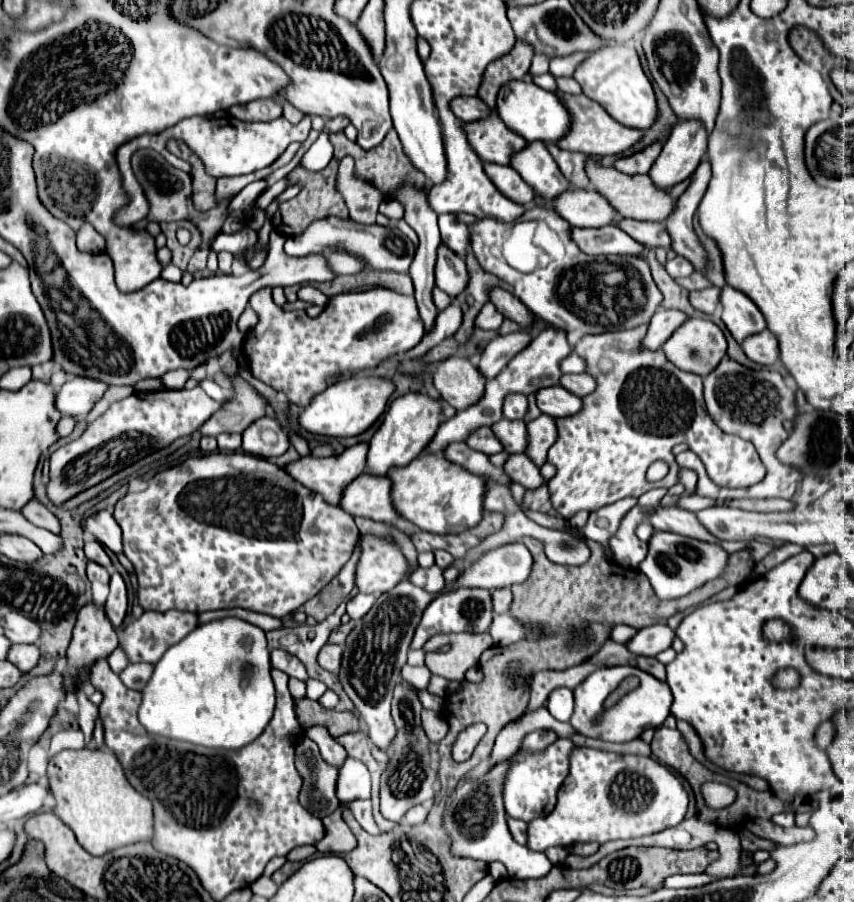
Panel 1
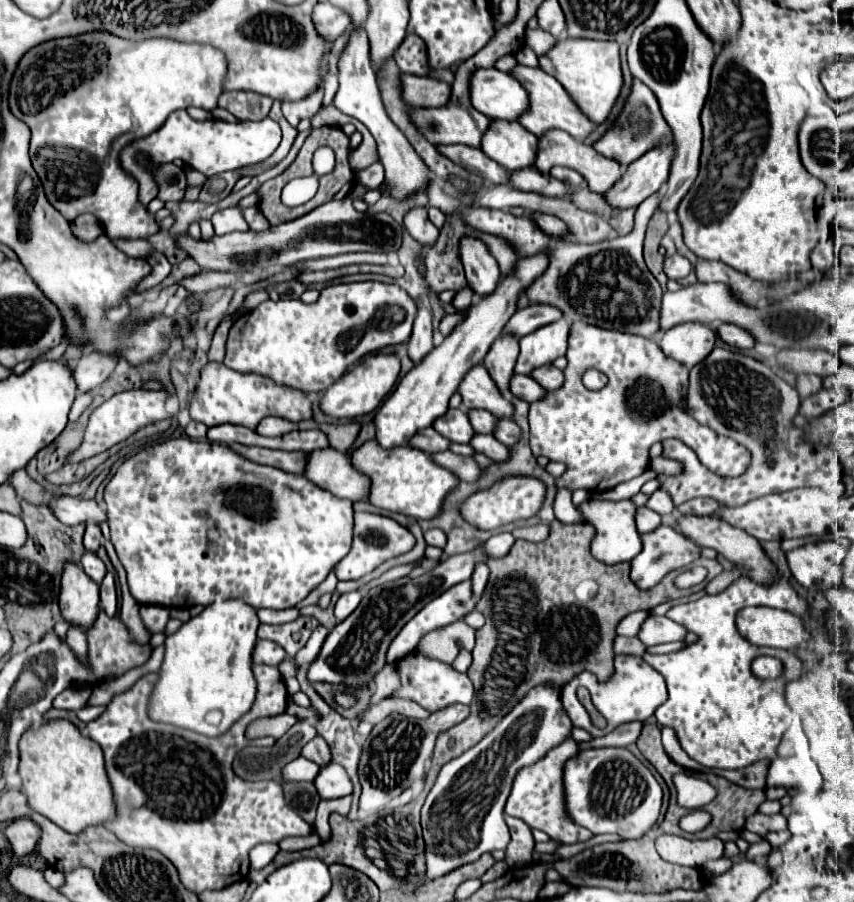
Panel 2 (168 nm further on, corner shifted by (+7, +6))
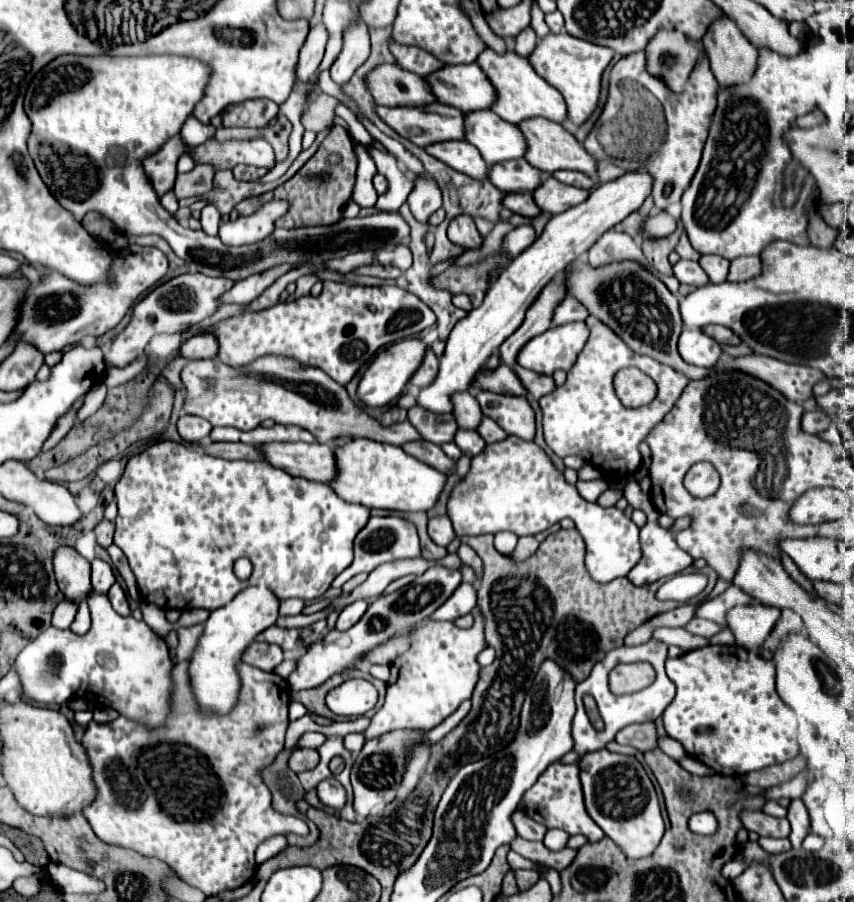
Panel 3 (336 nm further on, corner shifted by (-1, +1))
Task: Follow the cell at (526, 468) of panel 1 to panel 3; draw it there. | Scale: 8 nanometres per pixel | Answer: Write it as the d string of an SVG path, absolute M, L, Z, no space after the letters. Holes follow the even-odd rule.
M459 429L459 431L457 431L455 443L457 443L457 447L463 451L463 455L467 455L467 457L475 457L475 455L483 453L483 449L487 447L485 439L483 439L477 431L469 433L469 431L465 431L465 429Z

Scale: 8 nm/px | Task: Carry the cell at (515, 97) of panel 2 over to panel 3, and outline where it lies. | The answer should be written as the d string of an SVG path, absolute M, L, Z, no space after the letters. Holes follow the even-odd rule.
M477 63L445 65L427 77L437 93L437 101L463 109L465 113L491 109L497 101L497 89Z

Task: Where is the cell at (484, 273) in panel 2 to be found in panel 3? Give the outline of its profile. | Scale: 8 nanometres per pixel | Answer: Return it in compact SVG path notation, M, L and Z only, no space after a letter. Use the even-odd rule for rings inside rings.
M455 217L449 225L449 239L465 251L481 249L483 245L483 235L477 231L471 217Z

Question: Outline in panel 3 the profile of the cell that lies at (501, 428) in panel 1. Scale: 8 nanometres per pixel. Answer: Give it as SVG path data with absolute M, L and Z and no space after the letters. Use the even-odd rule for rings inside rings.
M463 391L457 397L453 397L453 407L453 415L457 417L461 429L477 429L481 425L483 413L477 405L477 399L469 391Z

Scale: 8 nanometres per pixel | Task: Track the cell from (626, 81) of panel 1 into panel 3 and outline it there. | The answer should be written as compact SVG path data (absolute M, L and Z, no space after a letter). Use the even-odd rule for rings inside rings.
M559 33L559 35L549 35L545 37L545 41L537 43L537 51L533 51L533 57L529 57L529 63L545 81L549 81L553 87L561 91L569 109L569 121L579 127L591 117L591 113L599 105L603 71L611 63L613 55L615 51L609 47L575 39L569 33Z

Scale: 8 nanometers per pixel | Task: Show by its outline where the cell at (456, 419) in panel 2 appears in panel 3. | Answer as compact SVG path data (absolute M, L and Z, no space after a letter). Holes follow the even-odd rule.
M415 407L409 409L409 421L425 437L425 441L431 441L435 445L453 441L455 433L459 431L459 425L453 415L433 417L433 413L421 413L421 409Z

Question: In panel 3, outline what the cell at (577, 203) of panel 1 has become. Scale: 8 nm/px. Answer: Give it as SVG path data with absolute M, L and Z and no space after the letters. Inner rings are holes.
M517 159L491 167L489 179L503 193L533 193L541 185L543 173L531 167L525 159Z

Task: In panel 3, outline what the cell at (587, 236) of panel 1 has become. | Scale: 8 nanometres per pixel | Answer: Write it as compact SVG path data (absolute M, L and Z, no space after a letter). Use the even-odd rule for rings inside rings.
M531 193L507 195L505 207L511 209L513 213L517 213L517 215L523 215L523 217L537 217L537 215L541 215L541 209L535 205Z

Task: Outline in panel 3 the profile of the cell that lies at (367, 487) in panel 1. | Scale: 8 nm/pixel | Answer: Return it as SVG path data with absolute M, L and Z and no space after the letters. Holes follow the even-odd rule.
M327 443L261 445L267 463L309 481L331 483L337 477L335 449Z

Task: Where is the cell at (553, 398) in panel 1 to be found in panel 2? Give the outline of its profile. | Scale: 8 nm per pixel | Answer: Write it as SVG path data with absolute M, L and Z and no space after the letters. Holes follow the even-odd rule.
M513 374L513 380L509 382L509 390L513 396L527 400L527 402L533 402L533 400L539 400L545 396L545 390L531 376Z

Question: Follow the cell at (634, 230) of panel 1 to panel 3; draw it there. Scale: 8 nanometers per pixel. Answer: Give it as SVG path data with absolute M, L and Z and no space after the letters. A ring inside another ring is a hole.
M545 177L545 185L541 185L541 189L537 189L537 193L533 193L539 209L547 211L551 215L563 213L563 211L583 203L589 195L591 195L591 191L563 185L555 177Z

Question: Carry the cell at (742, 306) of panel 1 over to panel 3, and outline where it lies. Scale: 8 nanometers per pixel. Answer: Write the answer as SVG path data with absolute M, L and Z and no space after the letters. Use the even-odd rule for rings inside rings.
M703 255L699 259L699 265L703 267L711 283L723 283L729 275L729 261L717 255Z

